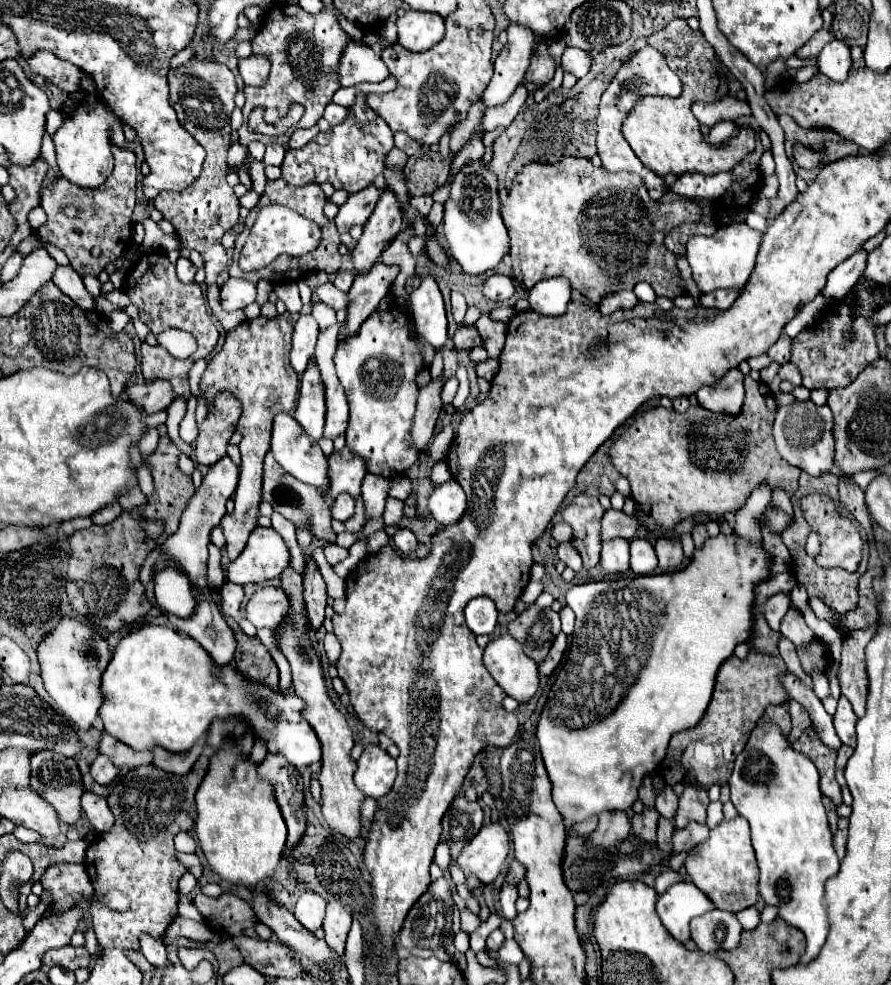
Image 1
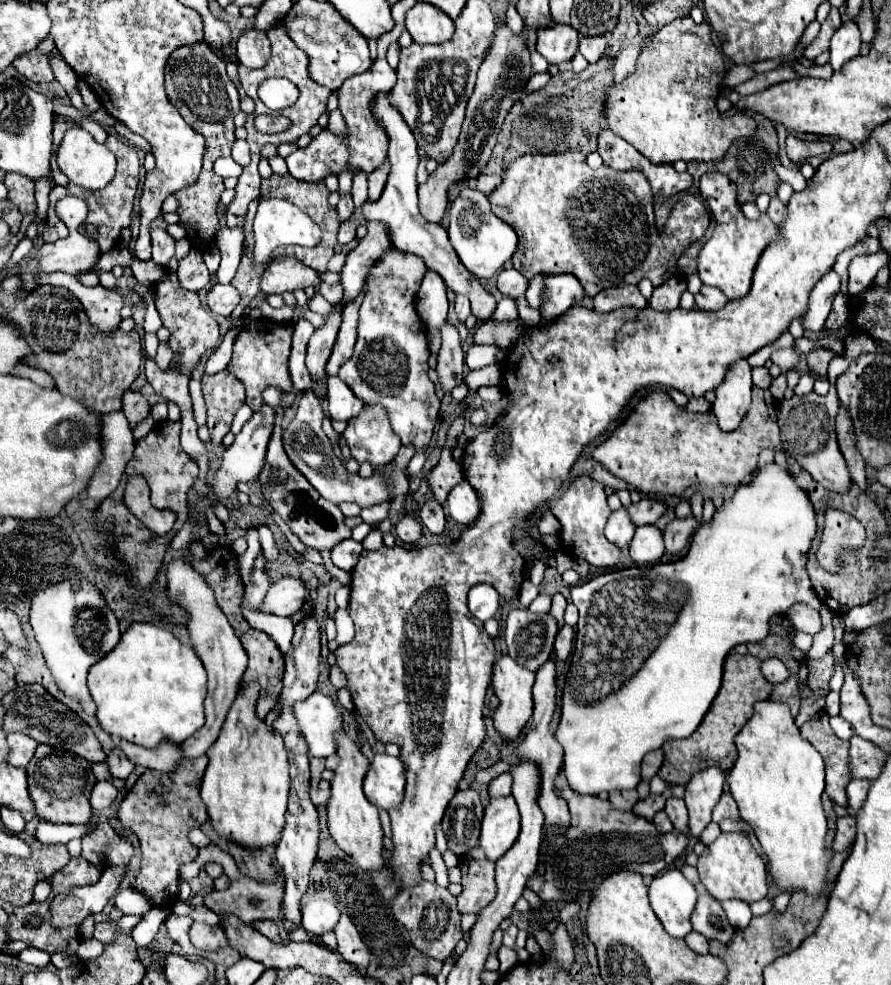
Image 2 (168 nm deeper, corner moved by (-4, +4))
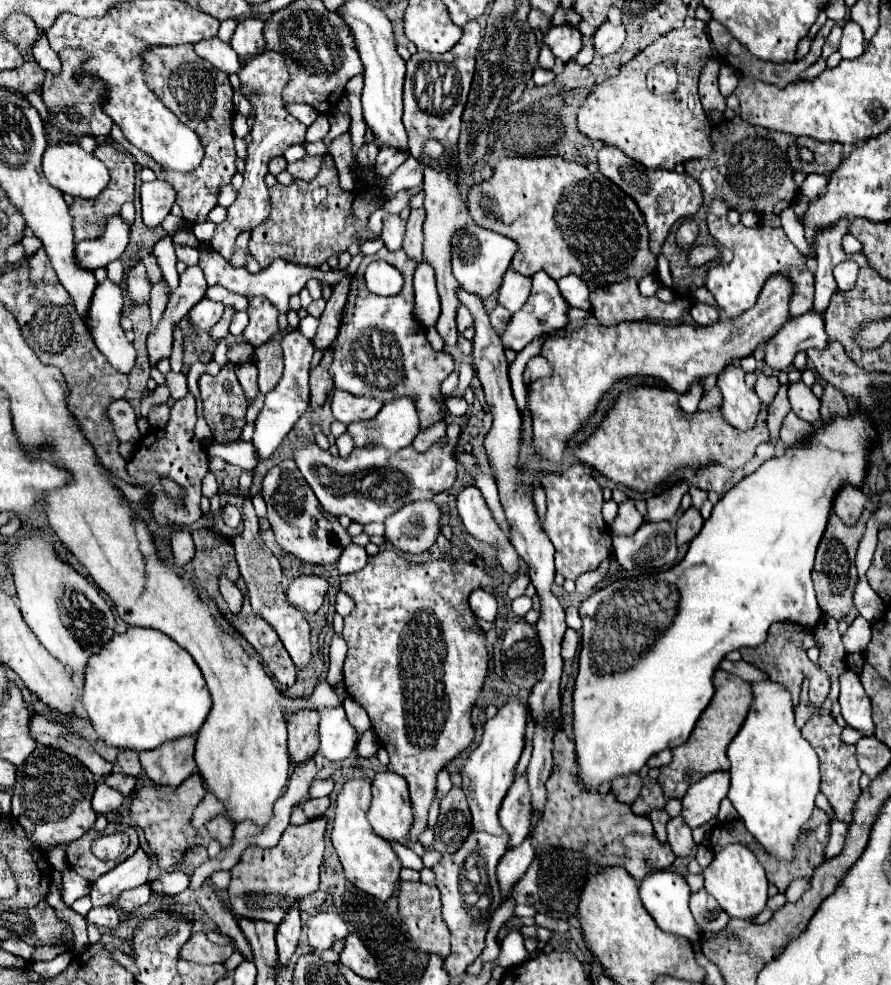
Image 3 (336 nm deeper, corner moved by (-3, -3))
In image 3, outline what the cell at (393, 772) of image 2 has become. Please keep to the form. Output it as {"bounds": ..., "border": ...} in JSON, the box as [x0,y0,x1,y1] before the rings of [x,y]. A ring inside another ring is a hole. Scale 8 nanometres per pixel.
{"bounds":[368,772,426,856],"border":[[[378,772],[374,782],[372,782],[372,804],[368,810],[368,822],[372,826],[372,832],[380,836],[386,842],[398,842],[404,844],[406,848],[414,850],[418,856],[422,856],[426,850],[420,844],[420,840],[410,838],[410,826],[414,822],[414,812],[408,796],[408,784],[402,776],[394,772]]]}

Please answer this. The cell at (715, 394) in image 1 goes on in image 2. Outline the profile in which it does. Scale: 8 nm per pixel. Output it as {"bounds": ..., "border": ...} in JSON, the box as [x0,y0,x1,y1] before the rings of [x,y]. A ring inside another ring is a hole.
{"bounds":[711,359,751,431],"border":[[[745,359],[735,361],[725,375],[725,381],[715,389],[711,413],[719,419],[723,431],[735,429],[751,407],[751,367]]]}

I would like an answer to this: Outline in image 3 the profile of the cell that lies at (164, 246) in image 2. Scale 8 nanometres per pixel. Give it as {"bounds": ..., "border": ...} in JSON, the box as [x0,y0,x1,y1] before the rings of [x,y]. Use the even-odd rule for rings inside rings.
{"bounds":[176,246,198,264],"border":[[[180,246],[180,250],[176,248],[176,254],[178,254],[178,260],[184,260],[188,264],[198,264],[198,250],[190,248],[190,246]],[[182,250],[182,252],[180,252]]]}

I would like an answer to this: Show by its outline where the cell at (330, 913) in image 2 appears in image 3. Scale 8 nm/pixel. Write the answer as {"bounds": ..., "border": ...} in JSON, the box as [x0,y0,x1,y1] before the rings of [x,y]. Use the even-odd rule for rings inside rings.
{"bounds":[308,912,348,950],"border":[[[320,912],[308,920],[308,942],[314,950],[328,950],[336,940],[342,940],[348,934],[342,916],[334,912]]]}

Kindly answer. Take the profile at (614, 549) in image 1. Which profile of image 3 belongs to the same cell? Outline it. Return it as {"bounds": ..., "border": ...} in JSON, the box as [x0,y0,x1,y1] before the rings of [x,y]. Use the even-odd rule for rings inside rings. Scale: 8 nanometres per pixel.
{"bounds":[610,498,644,534],"border":[[[626,498],[622,504],[620,504],[620,510],[618,510],[618,516],[614,520],[614,524],[610,526],[612,534],[632,534],[634,530],[640,528],[640,524],[644,522],[642,514],[636,510],[636,504],[632,498]]]}

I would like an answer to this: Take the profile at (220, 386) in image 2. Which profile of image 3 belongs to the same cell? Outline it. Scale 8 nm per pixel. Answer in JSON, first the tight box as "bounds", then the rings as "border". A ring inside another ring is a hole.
{"bounds":[200,368,248,442],"border":[[[222,368],[220,374],[210,376],[202,374],[200,380],[202,404],[204,404],[204,420],[208,422],[216,442],[236,442],[240,440],[242,428],[246,424],[246,408],[248,400],[244,390],[240,388],[234,370]],[[224,380],[232,382],[232,392],[224,392]]]}

